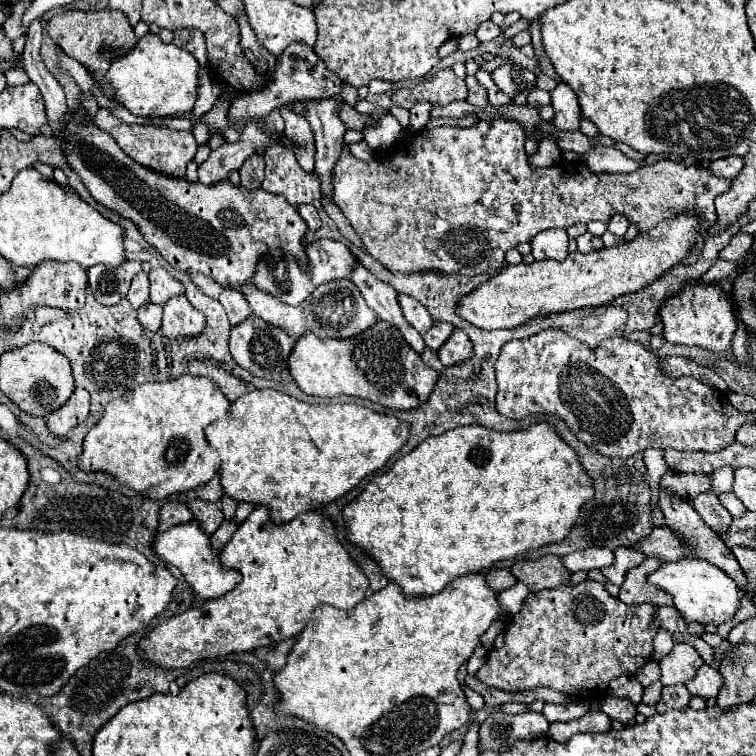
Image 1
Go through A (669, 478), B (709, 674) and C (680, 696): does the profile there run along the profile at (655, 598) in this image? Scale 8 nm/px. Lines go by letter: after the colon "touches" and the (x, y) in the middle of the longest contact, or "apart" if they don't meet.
A: apart
B: apart
C: apart

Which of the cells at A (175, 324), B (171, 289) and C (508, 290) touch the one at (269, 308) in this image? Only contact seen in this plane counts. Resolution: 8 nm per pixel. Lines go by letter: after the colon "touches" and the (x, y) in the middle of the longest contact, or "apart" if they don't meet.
A: apart
B: apart
C: apart

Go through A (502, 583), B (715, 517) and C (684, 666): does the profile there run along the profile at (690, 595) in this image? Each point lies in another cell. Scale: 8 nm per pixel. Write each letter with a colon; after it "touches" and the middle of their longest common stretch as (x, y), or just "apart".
A: apart
B: apart
C: apart

